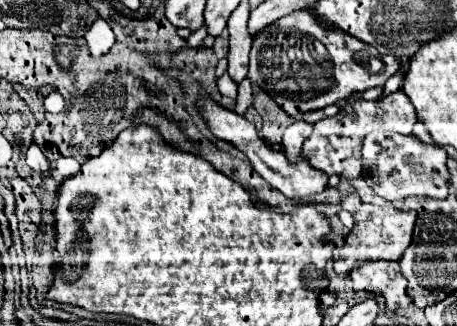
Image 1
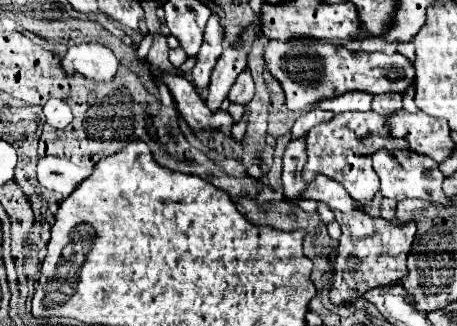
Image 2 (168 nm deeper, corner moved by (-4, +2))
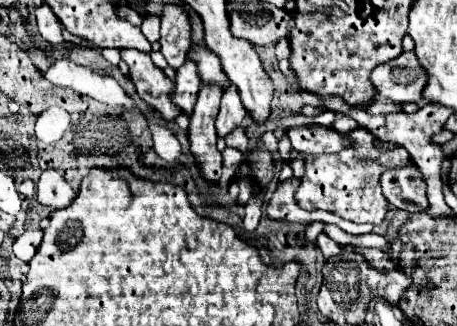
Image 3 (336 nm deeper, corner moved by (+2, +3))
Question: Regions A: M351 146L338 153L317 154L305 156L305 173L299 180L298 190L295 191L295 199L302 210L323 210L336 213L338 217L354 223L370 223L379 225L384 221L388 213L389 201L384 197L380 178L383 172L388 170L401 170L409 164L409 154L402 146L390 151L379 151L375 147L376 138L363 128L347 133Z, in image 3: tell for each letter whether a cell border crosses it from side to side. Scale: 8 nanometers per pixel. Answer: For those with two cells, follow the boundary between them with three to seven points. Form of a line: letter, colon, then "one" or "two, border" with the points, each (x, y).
A: one

